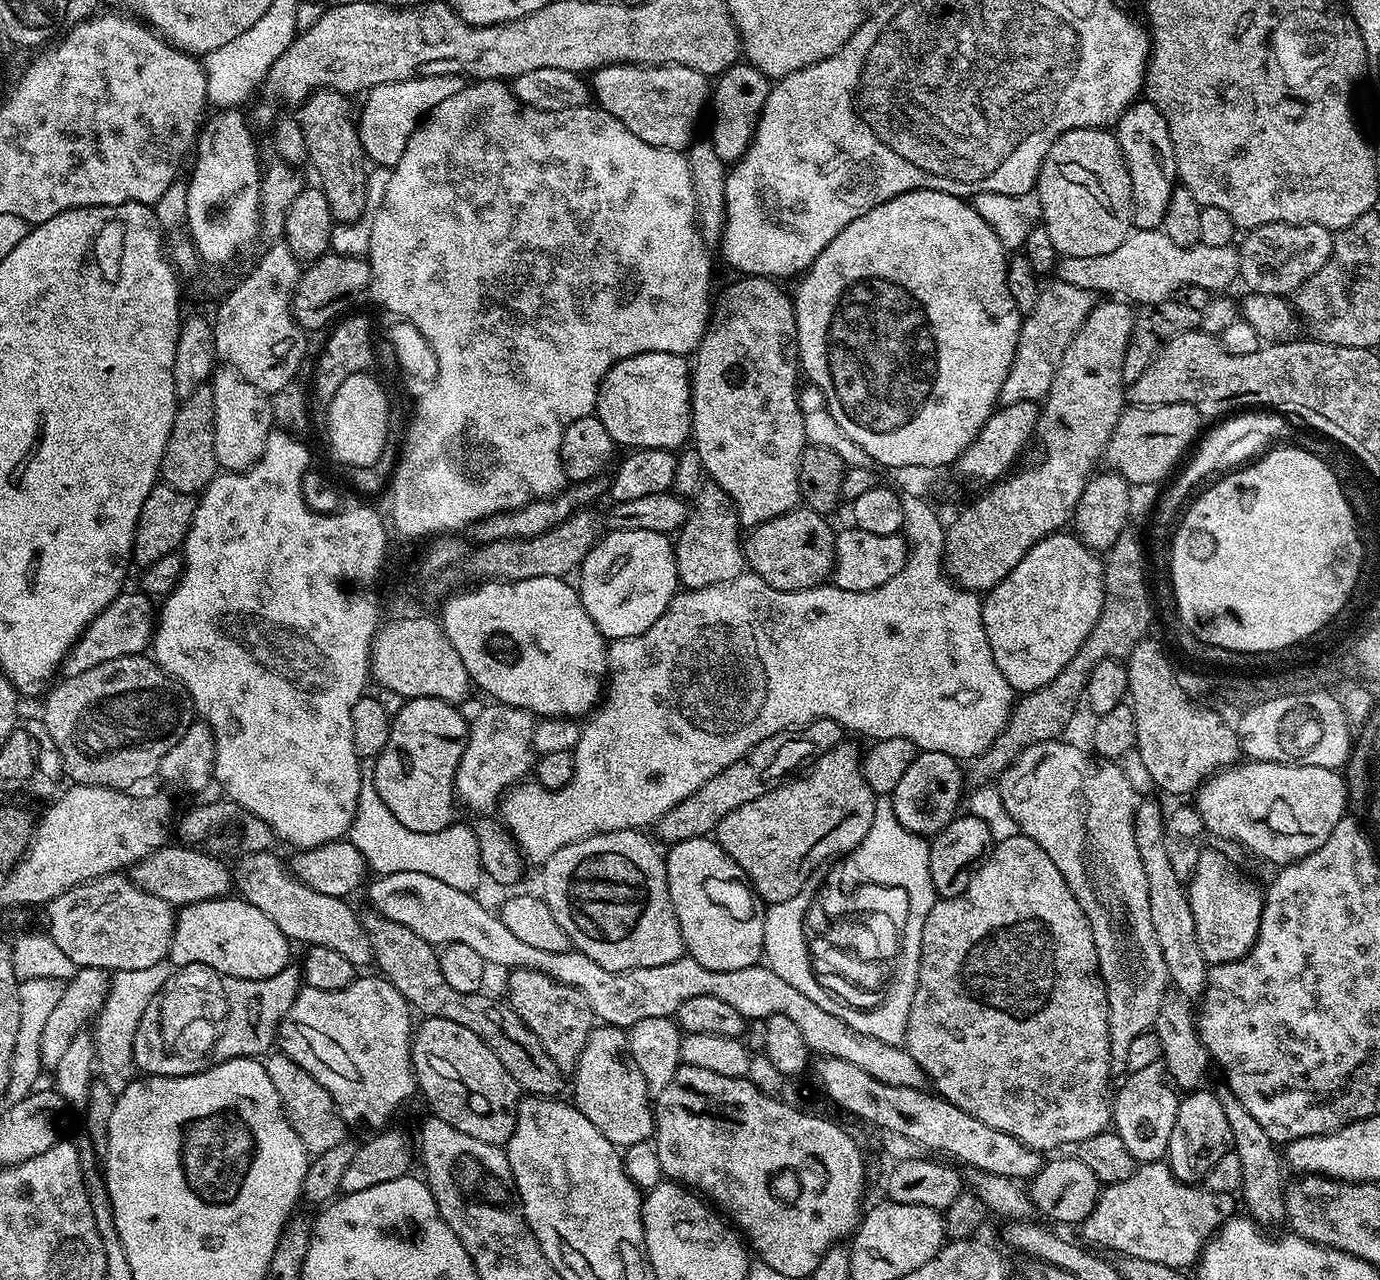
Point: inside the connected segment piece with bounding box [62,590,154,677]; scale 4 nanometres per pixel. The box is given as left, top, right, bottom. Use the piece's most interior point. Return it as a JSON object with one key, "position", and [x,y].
{"position":[125,628]}

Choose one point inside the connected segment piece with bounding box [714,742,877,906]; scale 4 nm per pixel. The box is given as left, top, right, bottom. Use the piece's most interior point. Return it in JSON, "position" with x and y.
{"position":[778,840]}

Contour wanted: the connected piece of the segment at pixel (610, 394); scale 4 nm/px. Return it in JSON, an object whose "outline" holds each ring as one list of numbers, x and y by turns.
{"outline":[[639,352,630,358,622,358,602,378,598,398,596,399,596,410,594,415,606,426,606,434,610,434,613,445,624,447,624,450,635,450,638,448,666,448,669,450,680,450,689,443,692,435,692,377,690,375,690,364,687,359,678,354,669,352]]}

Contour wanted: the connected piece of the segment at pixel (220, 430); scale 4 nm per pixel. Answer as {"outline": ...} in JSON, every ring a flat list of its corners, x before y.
{"outline":[[228,366,215,369,210,383,214,394,214,452,217,465,223,471,247,471,264,453,269,434,273,431,271,401]]}

